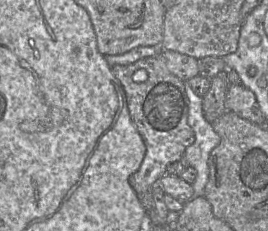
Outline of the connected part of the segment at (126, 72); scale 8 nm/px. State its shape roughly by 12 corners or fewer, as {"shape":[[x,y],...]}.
{"shape":[[157,55],[111,72],[146,147],[129,184],[152,184],[194,142],[186,82]]}

